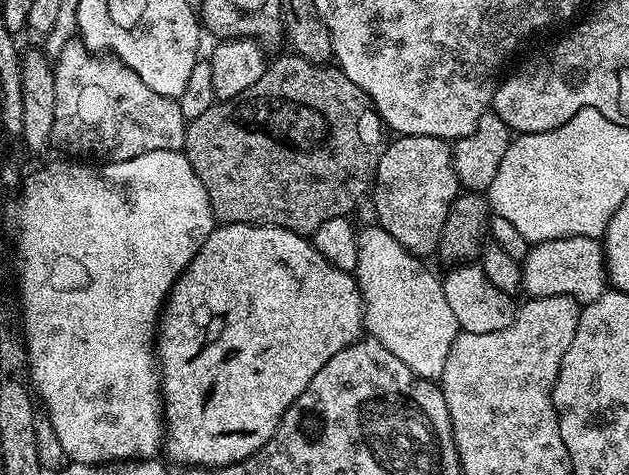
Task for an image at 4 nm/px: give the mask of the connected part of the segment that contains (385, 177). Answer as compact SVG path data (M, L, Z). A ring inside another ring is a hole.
M404 134L393 139L395 142L385 147L378 155L378 166L374 169L374 181L372 183L372 200L376 204L376 212L379 216L377 225L386 230L393 238L400 240L400 244L404 244L406 250L411 250L414 254L419 256L433 255L438 249L438 241L442 235L444 228L444 220L448 220L448 212L452 208L452 204L458 199L460 193L460 183L456 172L454 171L454 155L452 153L452 146L445 138L437 138L436 136L412 136L411 134Z

